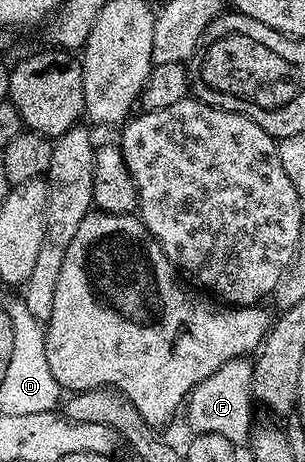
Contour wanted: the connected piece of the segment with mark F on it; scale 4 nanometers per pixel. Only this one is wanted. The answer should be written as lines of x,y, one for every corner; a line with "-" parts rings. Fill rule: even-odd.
241,357
225,362
210,378
205,378
193,388
185,404
185,415
192,431
220,434
233,444
244,445
253,429
253,380
252,361

